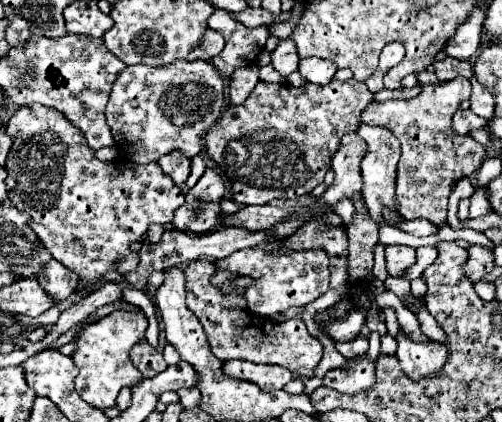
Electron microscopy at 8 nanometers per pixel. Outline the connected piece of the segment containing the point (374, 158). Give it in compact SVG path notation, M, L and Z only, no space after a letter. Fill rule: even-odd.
M359 124L357 134L367 142L369 152L365 154L363 162L361 162L361 176L363 176L363 198L367 202L367 210L369 216L381 226L381 224L389 224L383 218L383 208L389 208L391 212L397 212L397 200L395 200L395 176L397 176L397 162L399 162L399 154L401 148L395 140L395 136L389 134L389 130L385 128L377 128L377 126L367 126L367 124Z

